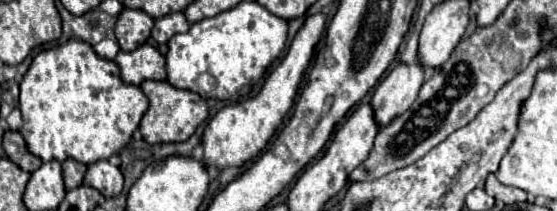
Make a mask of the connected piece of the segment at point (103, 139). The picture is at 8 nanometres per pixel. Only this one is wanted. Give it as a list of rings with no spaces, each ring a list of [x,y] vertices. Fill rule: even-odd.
[[[67,41],[65,45],[41,51],[29,71],[21,81],[21,95],[19,95],[19,109],[23,115],[21,135],[27,141],[27,147],[33,155],[41,161],[59,161],[75,159],[79,163],[91,165],[99,159],[109,159],[117,155],[133,137],[135,129],[139,127],[143,115],[147,113],[149,101],[143,91],[135,85],[125,85],[119,75],[119,67],[113,61],[101,59],[89,43],[83,41]]]

